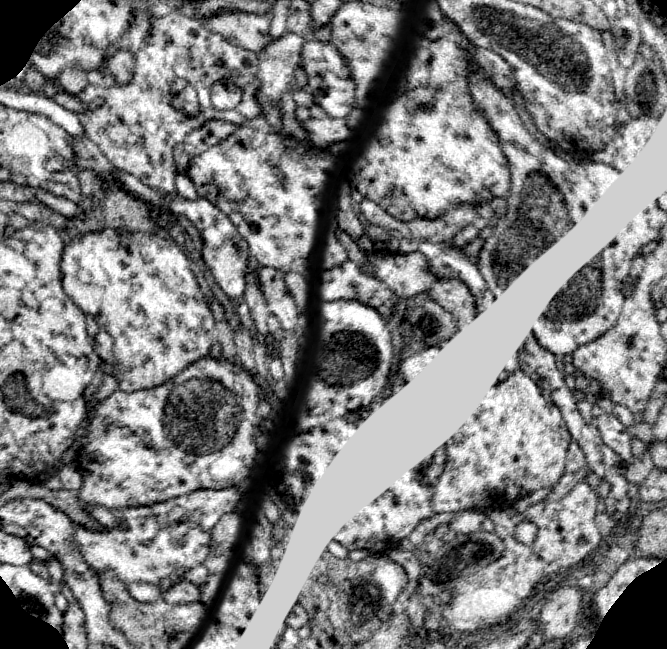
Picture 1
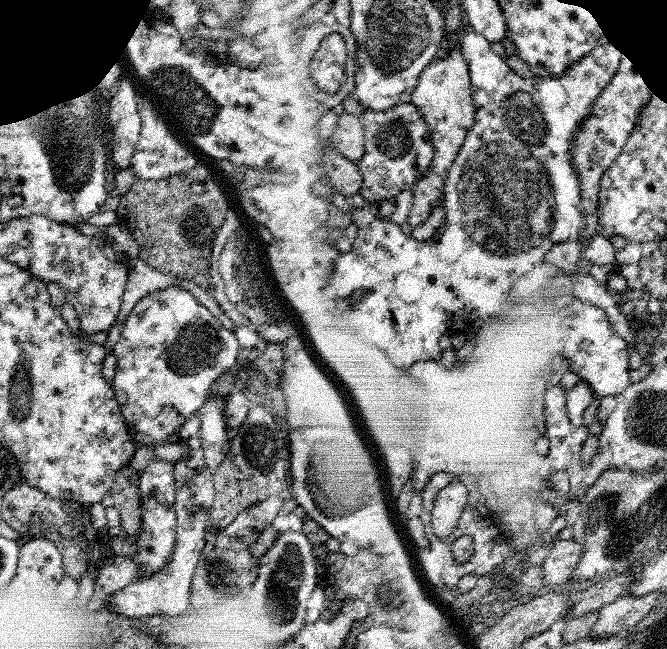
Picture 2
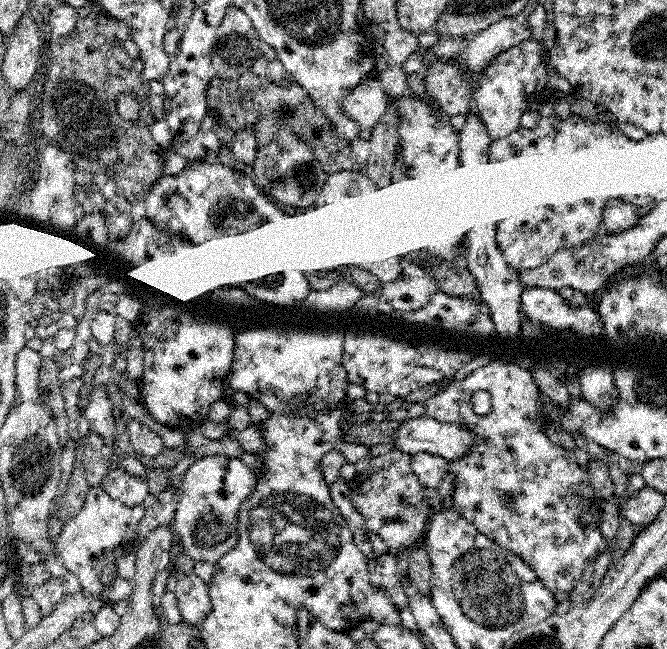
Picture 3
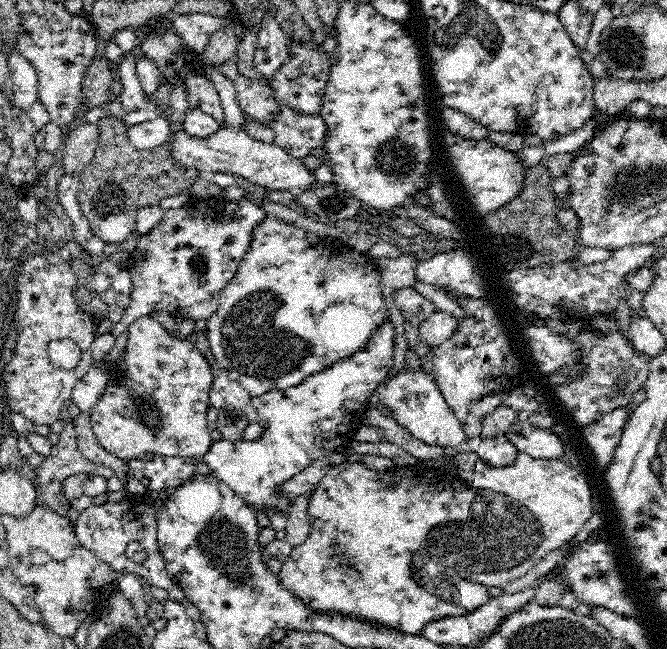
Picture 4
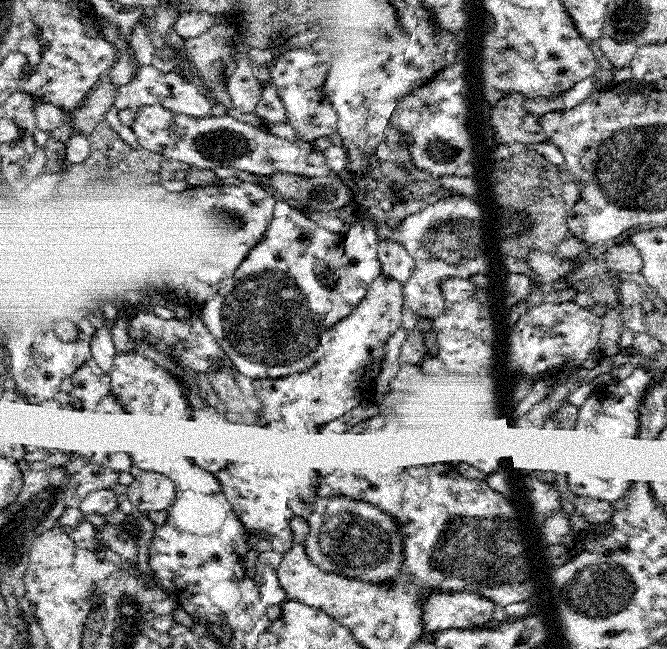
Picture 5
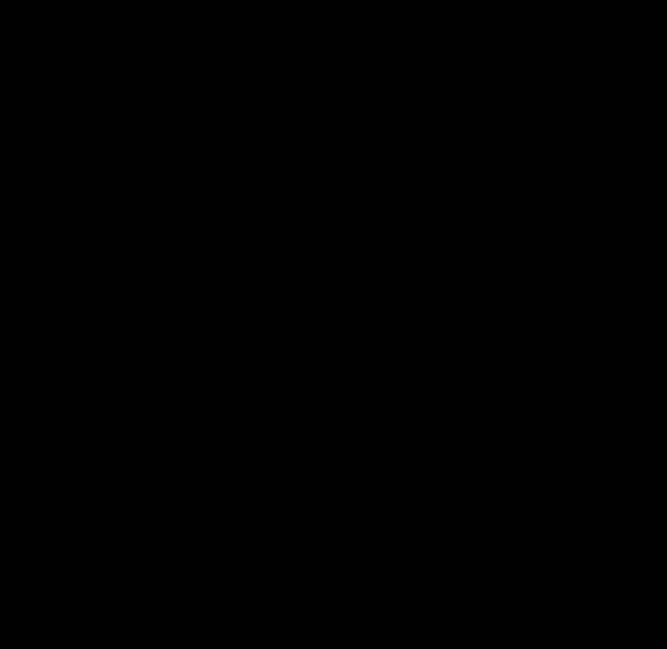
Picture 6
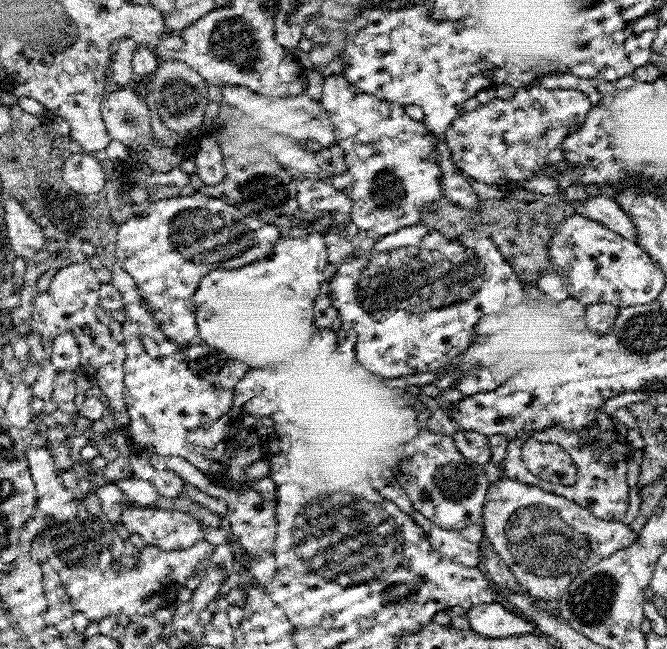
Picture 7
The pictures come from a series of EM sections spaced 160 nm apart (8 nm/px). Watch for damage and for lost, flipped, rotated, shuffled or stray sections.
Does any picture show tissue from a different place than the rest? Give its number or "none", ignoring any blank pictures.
none

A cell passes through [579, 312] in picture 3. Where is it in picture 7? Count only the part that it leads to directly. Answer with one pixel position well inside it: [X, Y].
[603, 209]

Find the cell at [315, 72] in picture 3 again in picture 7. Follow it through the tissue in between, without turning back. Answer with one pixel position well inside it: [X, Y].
[59, 14]

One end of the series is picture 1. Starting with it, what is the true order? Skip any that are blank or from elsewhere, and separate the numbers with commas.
1, 4, 5, 2, 7, 3

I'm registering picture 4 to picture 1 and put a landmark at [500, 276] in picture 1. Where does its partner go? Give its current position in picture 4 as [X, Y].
[234, 508]

